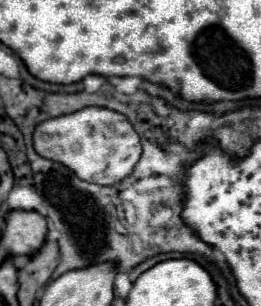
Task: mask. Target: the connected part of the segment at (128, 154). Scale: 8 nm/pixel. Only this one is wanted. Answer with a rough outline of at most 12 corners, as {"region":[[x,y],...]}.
{"region":[[86,107],[34,129],[38,155],[112,185],[140,139],[112,109]]}

